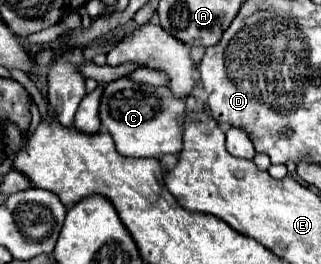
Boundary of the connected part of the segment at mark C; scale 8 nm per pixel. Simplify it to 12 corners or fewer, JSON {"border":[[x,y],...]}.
{"border":[[117,79],[99,117],[125,157],[181,151],[185,101]]}

